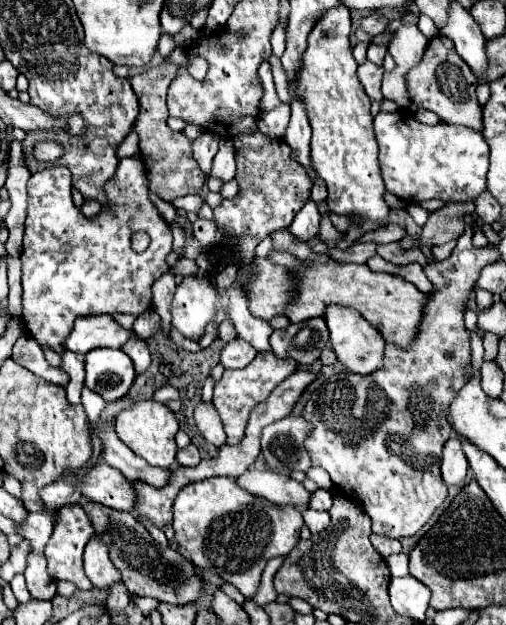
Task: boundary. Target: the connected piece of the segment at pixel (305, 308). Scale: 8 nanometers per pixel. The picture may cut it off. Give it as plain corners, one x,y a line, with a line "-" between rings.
331,258
327,262
305,260
301,266
291,268
291,272
295,274
295,280
299,280
299,300
295,300
295,304
291,304
291,312
287,312
287,318
293,324
323,316
327,304
341,304
357,308
369,324
381,330
387,342
407,346
417,334
427,294
419,292
411,282
399,276
371,272
365,264
335,264

